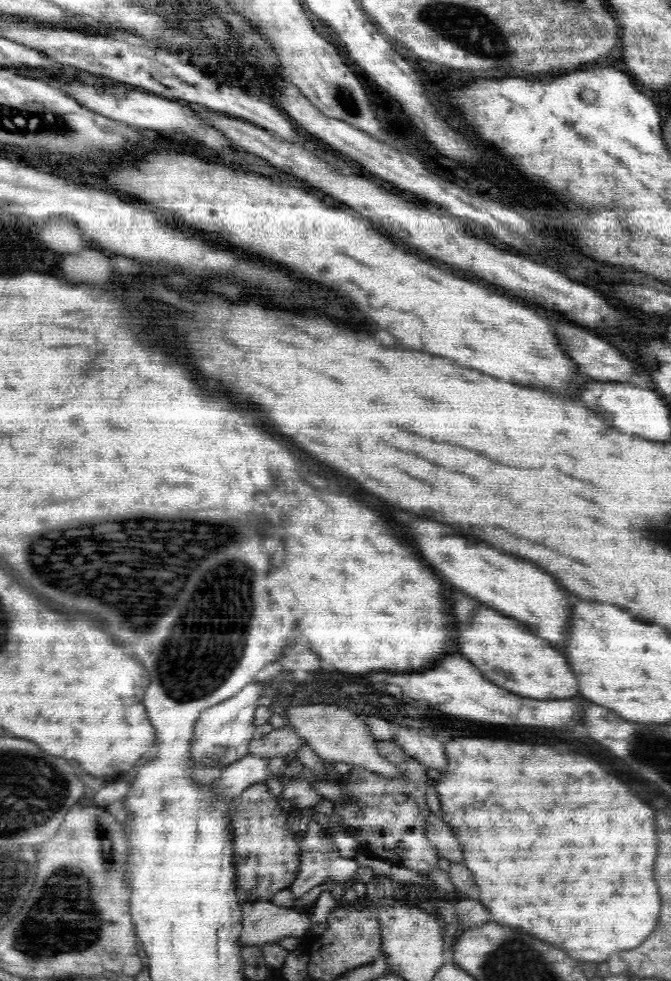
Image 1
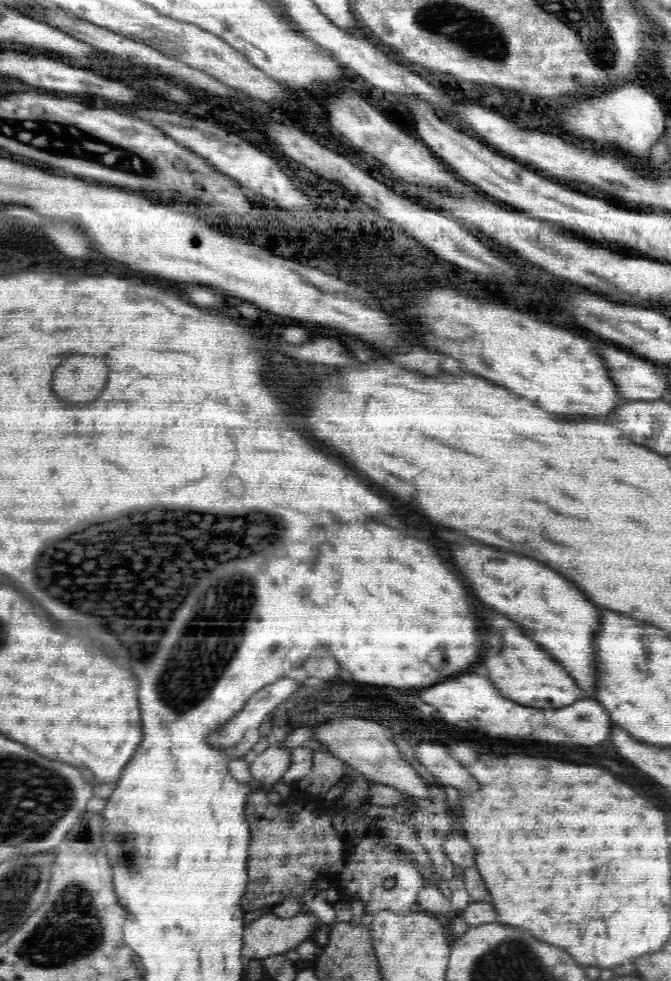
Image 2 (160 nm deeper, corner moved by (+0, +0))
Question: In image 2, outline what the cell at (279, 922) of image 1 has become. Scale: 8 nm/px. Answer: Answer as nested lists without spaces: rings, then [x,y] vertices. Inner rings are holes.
[[[266,913],[245,926],[241,955],[245,960],[282,955],[298,948],[304,940],[313,940],[318,926],[313,913],[298,913],[290,918]]]

